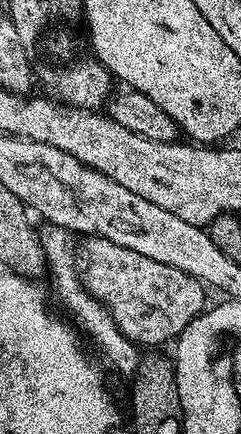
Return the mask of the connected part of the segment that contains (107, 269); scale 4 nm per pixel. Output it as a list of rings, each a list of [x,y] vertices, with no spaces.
[[[87,235],[82,238],[83,250],[78,250],[78,260],[83,260],[82,288],[86,289],[96,301],[100,301],[109,311],[109,315],[117,323],[120,333],[124,333],[136,346],[163,345],[174,342],[194,317],[199,316],[205,308],[203,292],[205,286],[196,277],[185,271],[177,271],[177,267],[169,267],[165,263],[157,263],[157,259],[149,259],[146,255],[137,255],[137,251],[129,251],[129,247],[121,247],[104,237]]]

